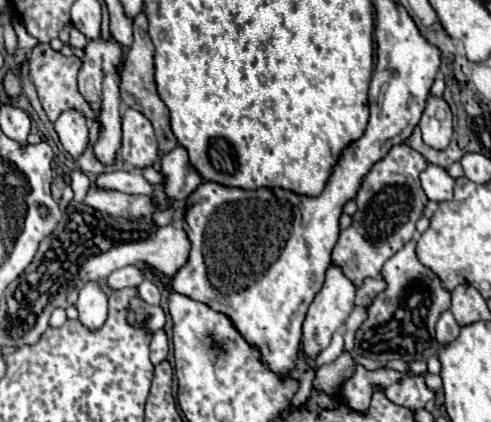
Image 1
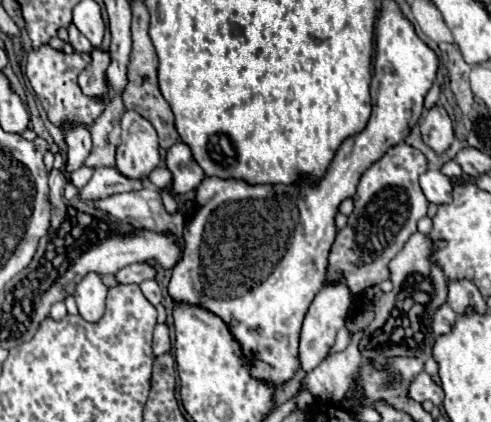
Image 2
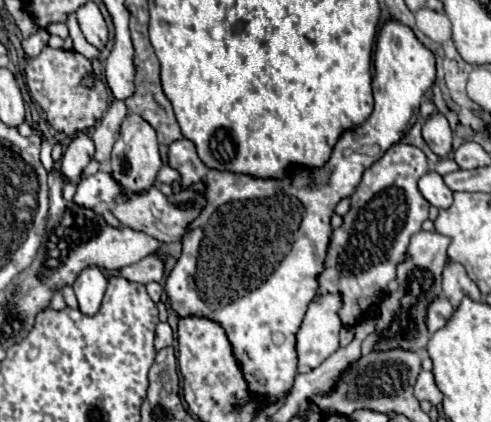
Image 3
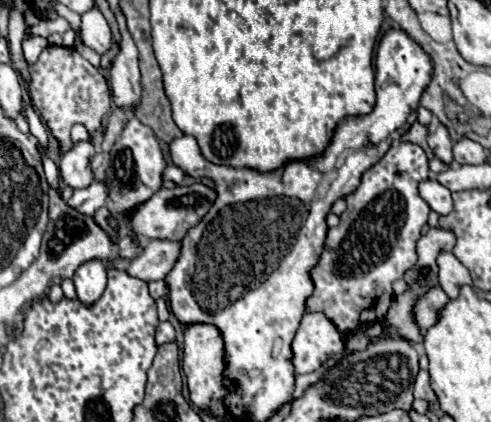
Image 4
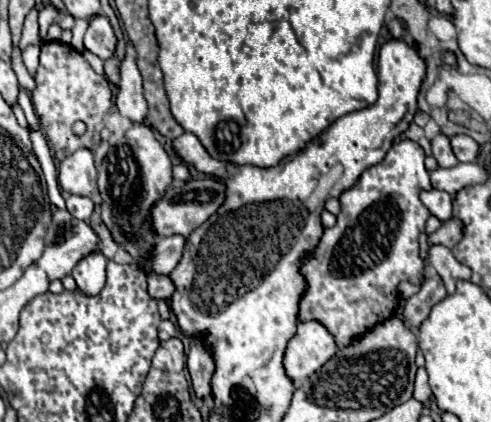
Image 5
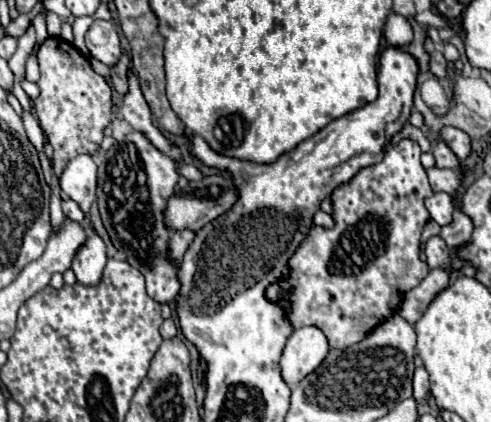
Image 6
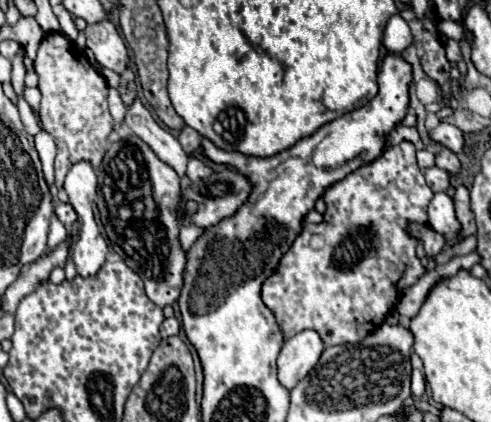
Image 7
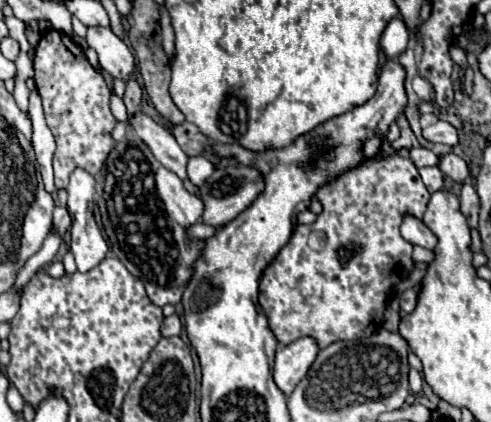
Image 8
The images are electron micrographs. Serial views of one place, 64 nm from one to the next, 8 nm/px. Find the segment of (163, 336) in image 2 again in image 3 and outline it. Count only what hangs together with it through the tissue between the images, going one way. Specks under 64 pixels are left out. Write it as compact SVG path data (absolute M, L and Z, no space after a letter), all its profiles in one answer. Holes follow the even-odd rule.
M160 322L158 326L156 326L156 340L154 340L154 348L156 348L156 352L158 350L162 350L162 348L166 348L166 346L172 346L172 328L168 326L168 322Z

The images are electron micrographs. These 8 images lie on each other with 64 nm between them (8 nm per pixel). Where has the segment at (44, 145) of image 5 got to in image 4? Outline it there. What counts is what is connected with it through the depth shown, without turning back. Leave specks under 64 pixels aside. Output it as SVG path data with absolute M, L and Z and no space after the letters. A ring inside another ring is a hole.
M42 158L42 164L44 164L44 172L46 172L46 178L48 178L48 182L54 186L54 188L58 188L60 186L60 174L58 174L58 168L56 168L56 164L50 160L50 158Z

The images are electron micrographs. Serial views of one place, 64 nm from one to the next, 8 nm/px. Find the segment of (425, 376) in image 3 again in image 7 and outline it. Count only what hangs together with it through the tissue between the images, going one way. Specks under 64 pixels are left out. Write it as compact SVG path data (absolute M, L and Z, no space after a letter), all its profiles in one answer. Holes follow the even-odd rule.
M414 370L412 372L412 396L414 398L420 398L420 396L424 396L424 392L426 392L424 372L422 370Z

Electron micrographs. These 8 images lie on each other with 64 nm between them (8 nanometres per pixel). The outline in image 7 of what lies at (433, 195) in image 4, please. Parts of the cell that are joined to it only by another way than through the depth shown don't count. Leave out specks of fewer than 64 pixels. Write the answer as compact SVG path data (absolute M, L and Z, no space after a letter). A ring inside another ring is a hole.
M446 192L434 194L434 198L428 204L428 224L436 232L444 234L448 244L456 244L456 232L460 230L460 224L454 216L454 202L452 196Z

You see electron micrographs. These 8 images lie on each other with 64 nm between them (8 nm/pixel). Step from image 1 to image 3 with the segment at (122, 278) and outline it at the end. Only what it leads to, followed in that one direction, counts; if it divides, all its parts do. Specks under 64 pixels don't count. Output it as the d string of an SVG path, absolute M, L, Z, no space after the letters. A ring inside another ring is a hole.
M146 256L144 260L124 266L120 270L120 276L130 280L130 282L140 282L140 284L148 284L148 282L160 282L164 274L164 262L158 256Z

